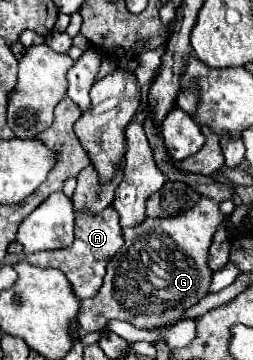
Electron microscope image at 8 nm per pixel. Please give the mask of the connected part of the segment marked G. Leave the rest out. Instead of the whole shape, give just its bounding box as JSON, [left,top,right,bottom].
[77,196,225,332]

